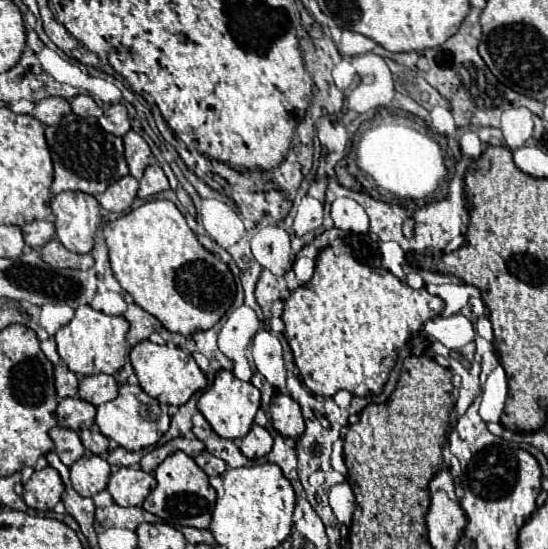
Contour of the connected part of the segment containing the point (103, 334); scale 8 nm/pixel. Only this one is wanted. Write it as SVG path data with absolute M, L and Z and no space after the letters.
M79 306L69 324L65 324L57 334L57 350L61 360L69 366L71 372L81 376L91 374L115 374L121 370L129 358L129 344L125 340L129 322L123 316L107 316L93 310L91 306Z

